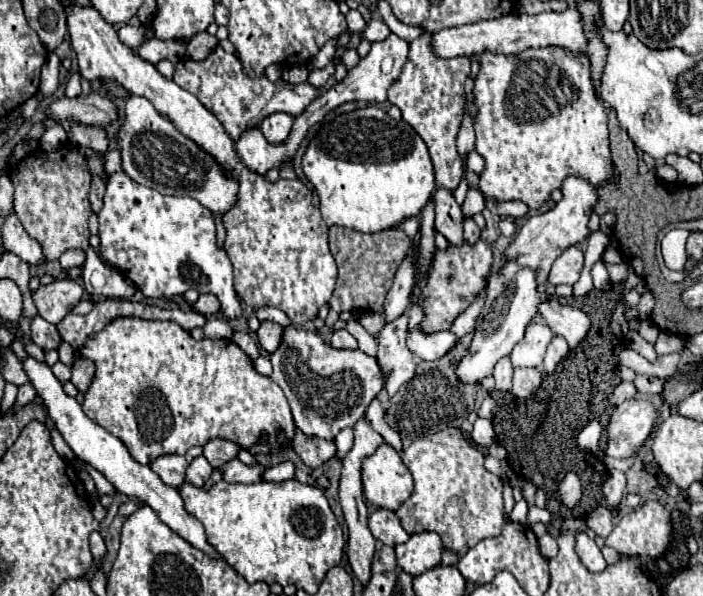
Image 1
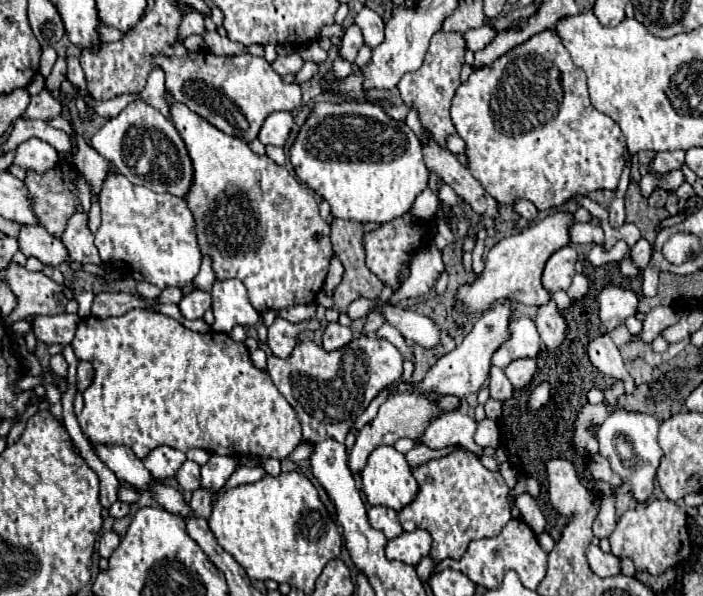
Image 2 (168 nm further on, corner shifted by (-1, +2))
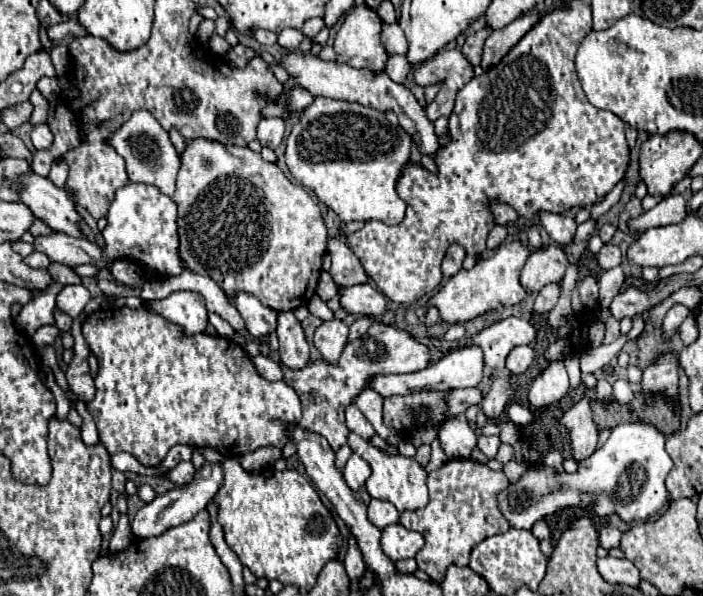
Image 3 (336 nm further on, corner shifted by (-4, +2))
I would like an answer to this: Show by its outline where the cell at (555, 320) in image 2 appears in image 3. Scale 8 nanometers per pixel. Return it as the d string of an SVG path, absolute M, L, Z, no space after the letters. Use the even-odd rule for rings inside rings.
M559 285L543 287L543 291L539 291L535 297L535 313L547 315L555 307L557 299L559 299Z

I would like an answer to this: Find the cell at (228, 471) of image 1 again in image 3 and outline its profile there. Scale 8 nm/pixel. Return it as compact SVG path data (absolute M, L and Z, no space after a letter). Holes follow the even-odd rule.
M205 463L195 473L195 479L187 487L177 487L177 489L171 489L171 491L167 491L163 495L157 495L151 503L147 503L143 509L139 509L135 519L131 521L131 533L135 537L143 539L143 537L161 535L169 527L175 527L175 525L191 521L217 495L221 485L223 485L223 467L221 467L221 463Z

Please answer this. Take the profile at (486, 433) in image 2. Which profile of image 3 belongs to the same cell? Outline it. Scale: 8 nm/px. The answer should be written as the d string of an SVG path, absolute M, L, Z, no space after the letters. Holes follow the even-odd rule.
M455 417L451 421L445 421L439 431L441 447L447 453L449 459L467 459L477 445L477 437L471 431L465 417Z

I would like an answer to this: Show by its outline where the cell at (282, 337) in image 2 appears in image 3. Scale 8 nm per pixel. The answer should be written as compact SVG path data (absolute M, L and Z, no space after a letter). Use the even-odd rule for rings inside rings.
M281 311L277 319L277 337L279 337L279 359L291 369L305 367L309 361L309 345L301 323L291 311Z

